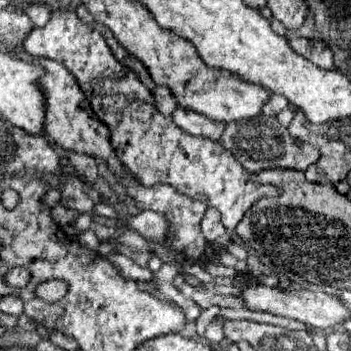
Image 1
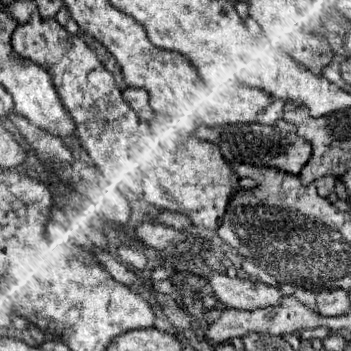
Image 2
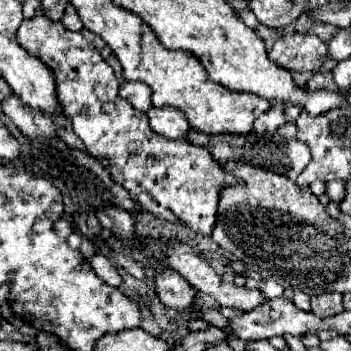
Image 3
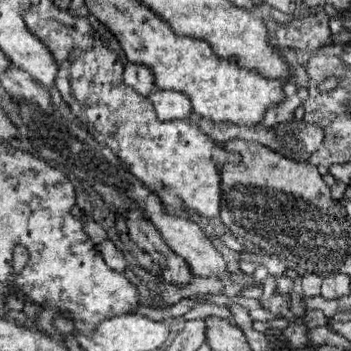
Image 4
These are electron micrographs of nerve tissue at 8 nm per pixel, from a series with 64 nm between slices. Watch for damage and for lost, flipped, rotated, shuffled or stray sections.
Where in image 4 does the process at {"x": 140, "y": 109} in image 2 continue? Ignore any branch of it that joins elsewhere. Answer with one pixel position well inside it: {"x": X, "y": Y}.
{"x": 141, "y": 78}

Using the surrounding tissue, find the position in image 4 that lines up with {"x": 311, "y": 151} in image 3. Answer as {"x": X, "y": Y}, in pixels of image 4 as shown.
{"x": 319, "y": 134}

